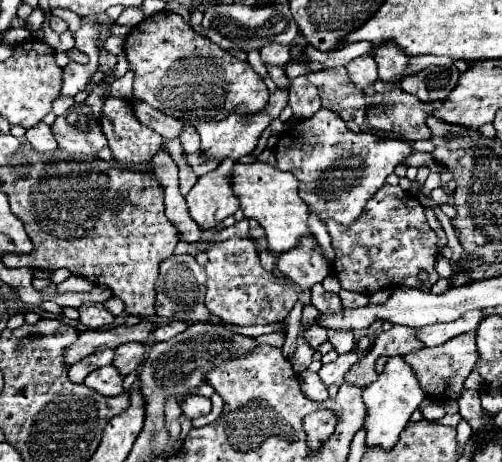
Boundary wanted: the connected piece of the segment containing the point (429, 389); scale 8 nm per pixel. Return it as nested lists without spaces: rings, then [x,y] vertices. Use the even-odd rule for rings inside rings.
[[[467,332],[459,338],[451,338],[441,346],[423,348],[405,356],[405,362],[415,370],[415,376],[419,378],[419,386],[423,388],[423,392],[437,400],[459,400],[459,394],[463,392],[463,382],[477,360],[479,354],[475,344],[475,332]]]

